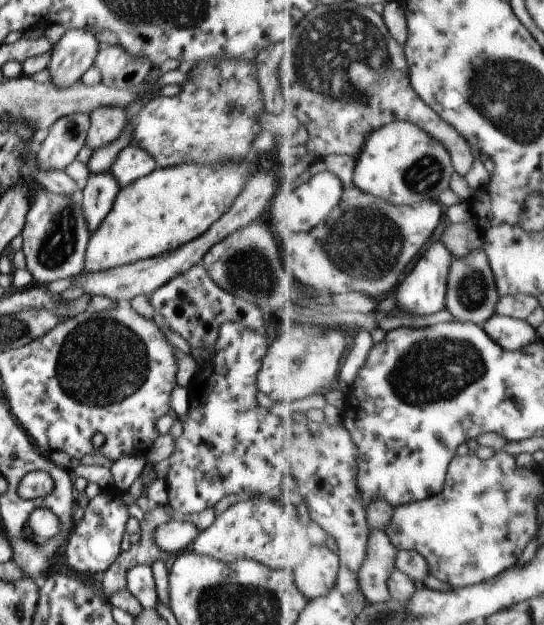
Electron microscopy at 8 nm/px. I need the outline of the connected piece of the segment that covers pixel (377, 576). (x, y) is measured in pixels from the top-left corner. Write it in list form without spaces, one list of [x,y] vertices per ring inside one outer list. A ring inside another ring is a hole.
[[[370,530],[367,555],[360,571],[360,586],[363,593],[367,596],[369,603],[388,602],[392,598],[390,589],[388,588],[388,581],[391,574],[397,570],[396,559],[398,551],[385,530]]]

